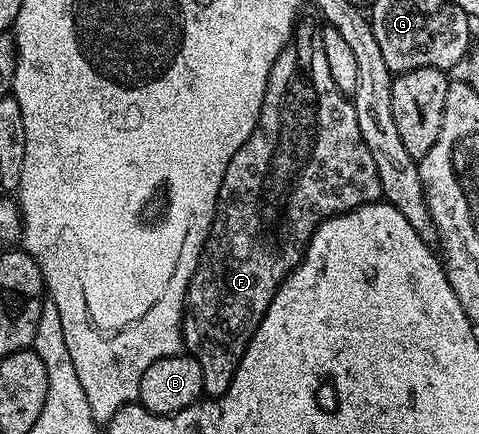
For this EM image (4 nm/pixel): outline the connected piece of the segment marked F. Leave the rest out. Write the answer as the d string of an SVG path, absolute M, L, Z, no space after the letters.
M300 21L294 37L273 64L255 131L241 144L233 160L229 160L229 168L225 168L211 231L195 274L187 285L183 344L186 353L201 364L203 393L207 398L220 398L229 384L233 384L233 376L241 364L241 356L245 356L245 348L249 348L253 332L257 332L283 281L303 259L315 229L325 220L382 198L377 164L373 164L373 156L369 148L365 148L365 140L361 140L352 99L339 91L329 73L323 31L318 25Z

